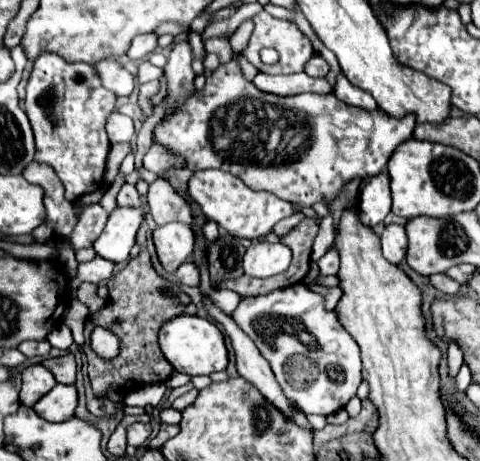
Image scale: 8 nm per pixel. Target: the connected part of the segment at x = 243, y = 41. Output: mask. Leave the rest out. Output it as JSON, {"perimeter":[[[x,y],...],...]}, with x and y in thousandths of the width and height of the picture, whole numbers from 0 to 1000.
{"perimeter":[[[517,41],[517,46],[513,46],[508,54],[500,54],[496,67],[479,80],[479,98],[483,98],[488,115],[496,115],[496,119],[508,115],[513,98],[517,98],[517,85],[521,85],[521,72],[525,72],[525,59],[529,59],[529,50],[525,50],[525,41]]]}

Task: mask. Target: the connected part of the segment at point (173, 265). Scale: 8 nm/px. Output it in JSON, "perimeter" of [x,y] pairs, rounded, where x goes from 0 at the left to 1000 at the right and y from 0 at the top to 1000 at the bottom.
{"perimeter":[[[346,484],[321,497],[321,531],[346,588],[367,588],[396,562],[404,540],[404,505],[396,488]]]}

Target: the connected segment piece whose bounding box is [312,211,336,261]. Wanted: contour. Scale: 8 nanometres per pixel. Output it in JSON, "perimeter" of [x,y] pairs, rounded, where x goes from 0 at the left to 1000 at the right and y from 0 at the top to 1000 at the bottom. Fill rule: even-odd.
{"perimeter":[[[692,458],[683,462],[683,471],[675,471],[667,479],[667,501],[658,510],[658,523],[650,531],[650,566],[663,566],[671,553],[679,553],[679,544],[692,536],[696,527],[696,471],[692,471]]]}

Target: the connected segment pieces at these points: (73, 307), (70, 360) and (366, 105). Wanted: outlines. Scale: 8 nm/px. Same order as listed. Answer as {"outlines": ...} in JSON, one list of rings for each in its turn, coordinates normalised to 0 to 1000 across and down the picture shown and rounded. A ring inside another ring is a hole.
{"outlines":[[[[146,649],[138,675],[133,675],[133,688],[129,688],[129,701],[138,709],[146,709],[150,727],[154,727],[154,740],[163,748],[175,748],[175,731],[171,731],[171,714],[175,714],[175,696],[183,688],[183,666],[163,653],[163,649]]],[[[133,770],[133,774],[117,774],[117,779],[92,779],[88,792],[113,813],[117,831],[129,831],[129,835],[154,835],[158,831],[154,770]]],[[[704,158],[704,167],[700,167],[696,206],[700,206],[708,219],[725,223],[725,228],[742,228],[742,232],[754,232],[754,236],[767,236],[767,241],[775,241],[779,232],[788,232],[788,228],[779,223],[779,215],[775,215],[763,197],[738,189],[738,184],[721,171],[717,158]]]]}

